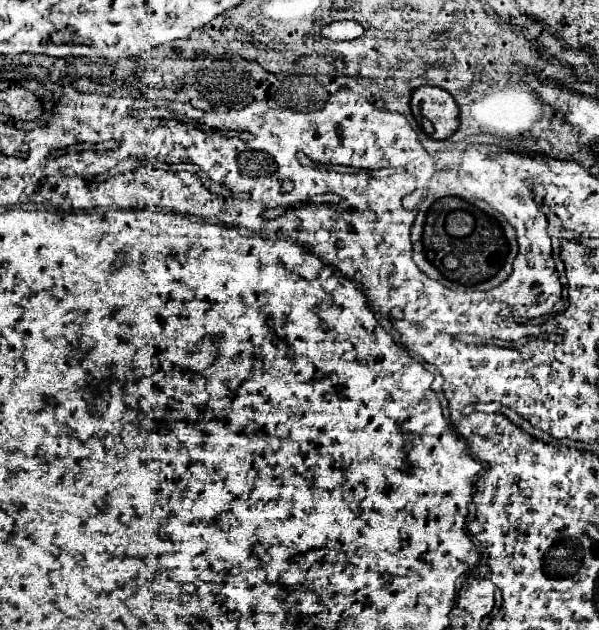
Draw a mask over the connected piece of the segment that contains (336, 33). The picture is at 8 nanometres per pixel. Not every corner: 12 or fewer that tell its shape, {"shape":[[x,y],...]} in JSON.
{"shape":[[353,20],[333,22],[321,30],[329,40],[355,40],[363,26]]}

